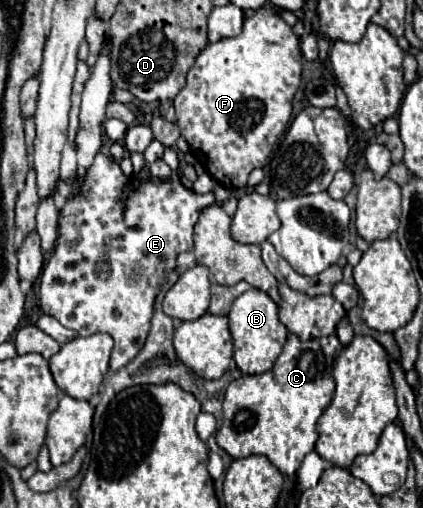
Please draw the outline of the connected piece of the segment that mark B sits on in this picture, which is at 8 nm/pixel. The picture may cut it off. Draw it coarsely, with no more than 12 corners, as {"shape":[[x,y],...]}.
{"shape":[[251,287],[229,317],[237,369],[269,371],[289,333]]}

